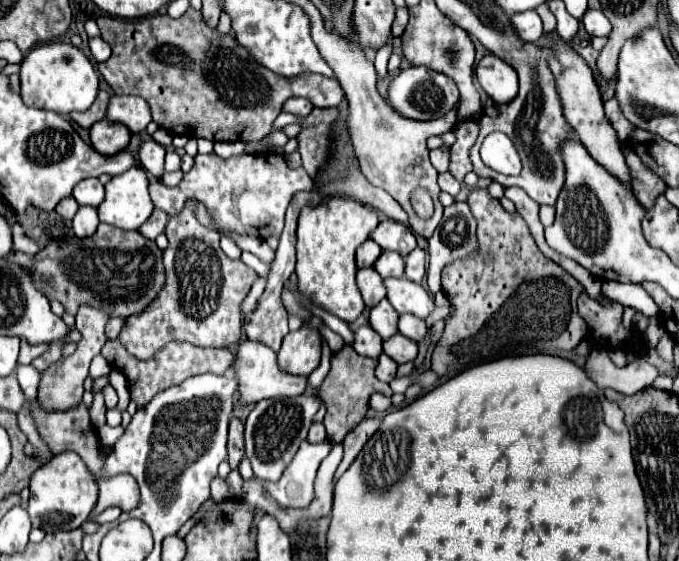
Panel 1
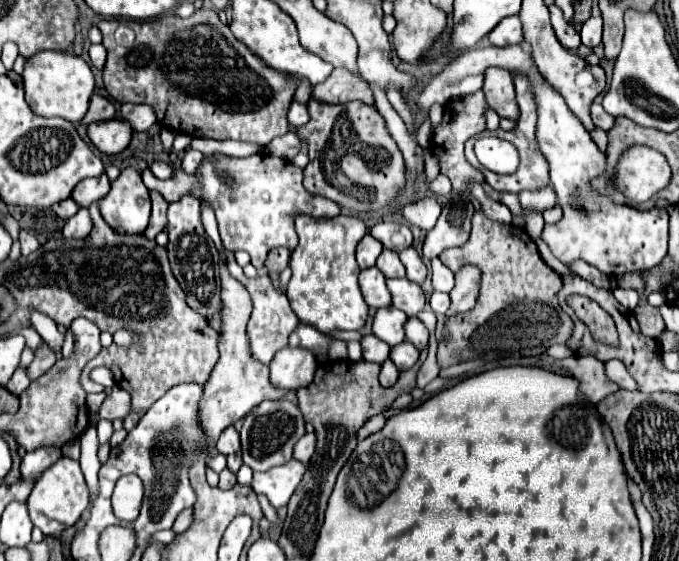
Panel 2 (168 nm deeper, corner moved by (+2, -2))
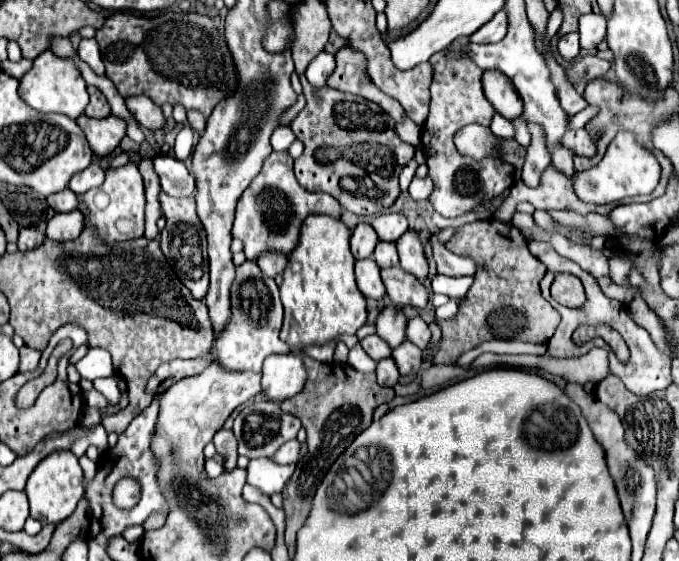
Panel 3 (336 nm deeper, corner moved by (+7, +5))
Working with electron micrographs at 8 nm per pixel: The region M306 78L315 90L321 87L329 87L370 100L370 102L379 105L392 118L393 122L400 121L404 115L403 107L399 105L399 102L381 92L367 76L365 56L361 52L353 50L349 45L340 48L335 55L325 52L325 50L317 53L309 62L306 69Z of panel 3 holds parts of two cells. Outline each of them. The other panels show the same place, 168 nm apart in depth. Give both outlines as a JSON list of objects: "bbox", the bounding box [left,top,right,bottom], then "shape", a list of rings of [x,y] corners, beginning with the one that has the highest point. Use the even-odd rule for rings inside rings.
[{"bbox":[326,45,404,122],"shape":[[[346,45],[340,48],[334,57],[335,69],[326,80],[326,87],[361,96],[379,105],[393,122],[401,120],[404,115],[403,107],[371,82],[366,73],[366,58],[361,52]]]},{"bbox":[306,50,336,88],"shape":[[[322,50],[310,60],[306,69],[306,78],[313,88],[326,87],[326,80],[335,69],[336,61],[333,54]]]}]

